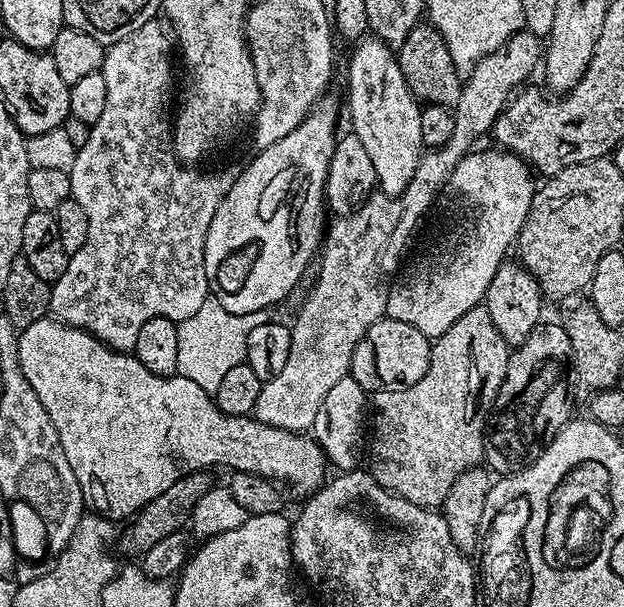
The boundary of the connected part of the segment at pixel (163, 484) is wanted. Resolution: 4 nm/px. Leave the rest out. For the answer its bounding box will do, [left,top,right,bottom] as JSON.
[18,316,234,520]

